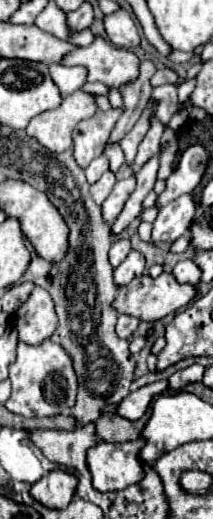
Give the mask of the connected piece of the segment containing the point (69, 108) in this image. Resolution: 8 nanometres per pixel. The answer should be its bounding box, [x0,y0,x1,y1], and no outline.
[25,90,97,152]

